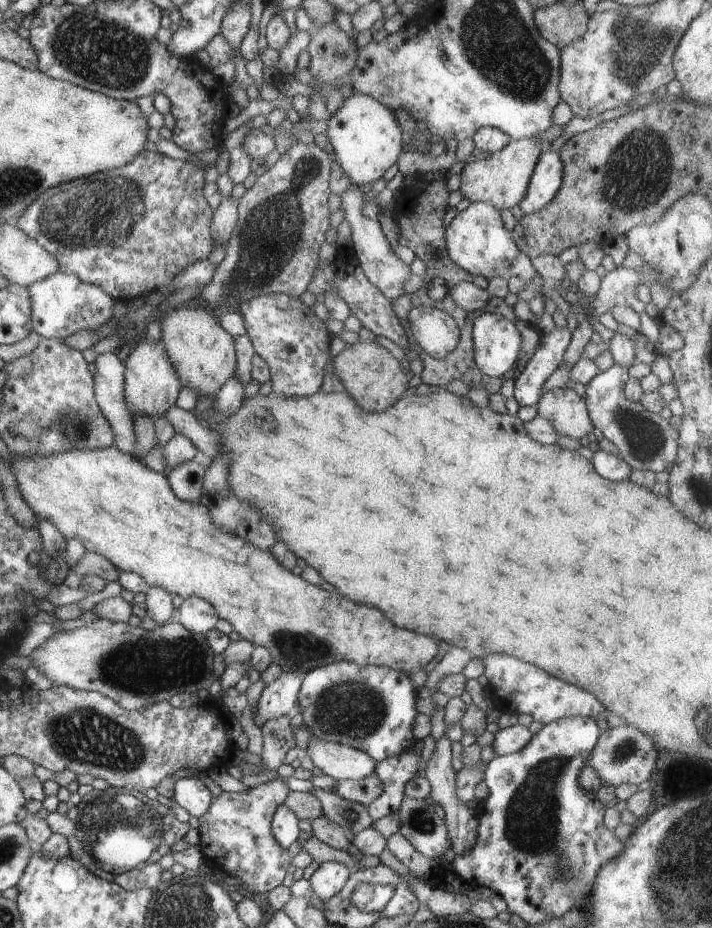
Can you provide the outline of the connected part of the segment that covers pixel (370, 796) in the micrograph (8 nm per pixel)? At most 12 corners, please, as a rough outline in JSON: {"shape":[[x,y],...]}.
{"shape":[[374,772],[360,780],[339,780],[333,792],[368,806],[384,792]]}

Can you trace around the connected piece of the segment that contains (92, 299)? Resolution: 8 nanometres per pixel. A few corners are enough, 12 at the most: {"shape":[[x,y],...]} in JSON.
{"shape":[[60,271],[27,286],[31,330],[96,330],[114,298]]}

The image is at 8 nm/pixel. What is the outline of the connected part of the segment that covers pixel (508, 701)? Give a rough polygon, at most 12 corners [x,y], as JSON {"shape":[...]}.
{"shape":[[505,654],[482,660],[494,708],[543,725],[609,715],[593,694]]}

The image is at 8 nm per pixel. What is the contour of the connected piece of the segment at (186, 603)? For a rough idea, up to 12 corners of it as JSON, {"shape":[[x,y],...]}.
{"shape":[[198,597],[184,599],[175,621],[206,635],[218,619],[214,606]]}

